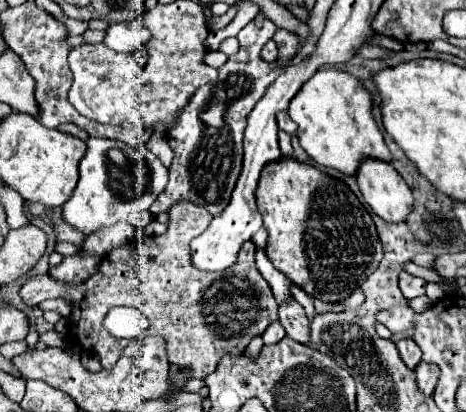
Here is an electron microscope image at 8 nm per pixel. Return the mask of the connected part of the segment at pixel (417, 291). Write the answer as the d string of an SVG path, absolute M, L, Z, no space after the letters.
M402 272L400 274L400 290L402 294L412 300L412 298L418 298L418 296L424 296L426 294L426 280L422 278L416 278L408 272Z

